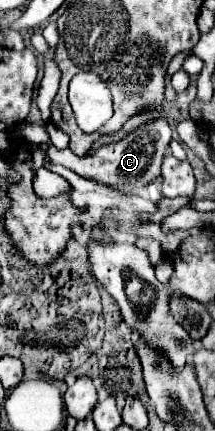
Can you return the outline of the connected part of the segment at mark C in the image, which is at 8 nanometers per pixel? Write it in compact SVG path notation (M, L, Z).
M161 119L157 123L151 123L143 129L137 129L129 135L125 135L119 143L111 143L111 145L105 145L101 147L99 151L93 153L93 157L77 157L73 155L69 149L57 149L51 139L49 139L49 133L45 131L43 125L33 125L33 123L25 123L25 125L19 125L23 137L27 141L35 141L35 143L47 143L49 145L49 157L51 157L51 163L59 163L71 171L75 171L77 175L81 177L87 177L87 179L93 179L97 183L103 183L103 185L109 185L109 187L115 187L123 193L131 193L133 189L137 187L145 187L149 185L151 181L157 179L159 175L159 167L161 167L161 161L165 157L165 151L167 151L167 145L171 141L171 127Z

